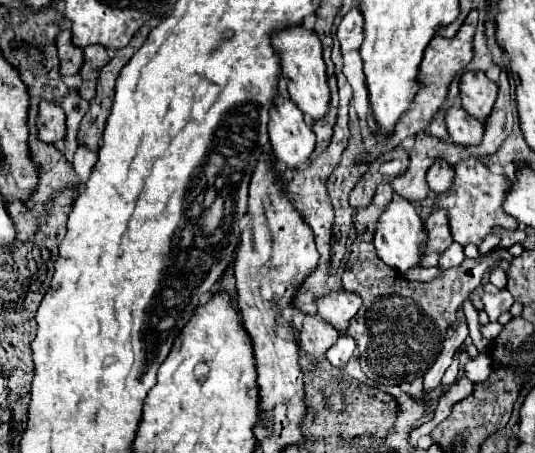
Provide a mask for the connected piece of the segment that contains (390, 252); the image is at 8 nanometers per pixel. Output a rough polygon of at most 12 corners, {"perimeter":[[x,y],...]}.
{"perimeter":[[393,195],[375,231],[383,263],[401,275],[419,267],[425,221]]}

